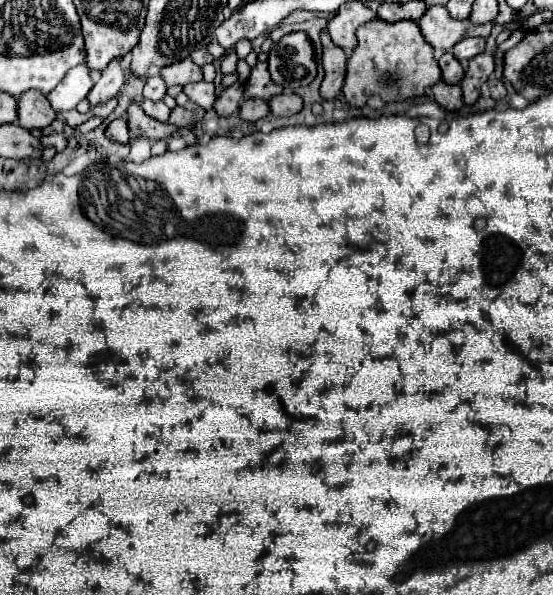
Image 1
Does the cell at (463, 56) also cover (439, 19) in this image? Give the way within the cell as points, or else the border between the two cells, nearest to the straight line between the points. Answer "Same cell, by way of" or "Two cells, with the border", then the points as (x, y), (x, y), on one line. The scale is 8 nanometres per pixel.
Two cells, with the border (451, 51), (452, 48), (458, 42), (460, 42), (460, 40), (463, 40), (464, 38), (482, 37), (488, 40)

